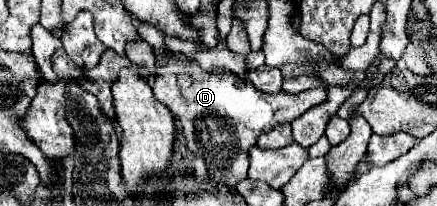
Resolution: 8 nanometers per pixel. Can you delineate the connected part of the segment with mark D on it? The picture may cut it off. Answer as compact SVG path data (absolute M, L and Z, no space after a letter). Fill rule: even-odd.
M132 16L132 24L138 36L154 48L158 48L158 76L152 86L158 102L170 108L184 128L184 138L192 154L198 154L206 160L208 174L212 180L222 180L224 184L234 184L246 178L248 156L246 152L256 144L262 132L270 132L280 122L292 122L302 116L306 110L326 102L326 86L308 88L298 96L280 92L278 96L266 96L258 92L248 80L238 80L236 76L210 76L202 72L194 62L186 60L180 54L166 54L164 40L152 24ZM172 78L176 78L180 92L172 92Z

